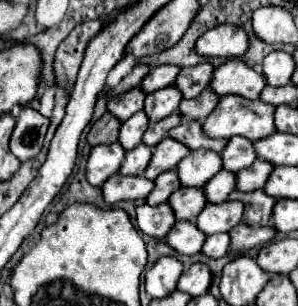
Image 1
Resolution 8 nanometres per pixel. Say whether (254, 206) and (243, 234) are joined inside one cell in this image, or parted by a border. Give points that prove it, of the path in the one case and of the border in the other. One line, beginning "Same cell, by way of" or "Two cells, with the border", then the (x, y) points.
Two cells, with the border (242, 222), (245, 222), (247, 223), (247, 225), (256, 228), (263, 228), (264, 226), (273, 225)

